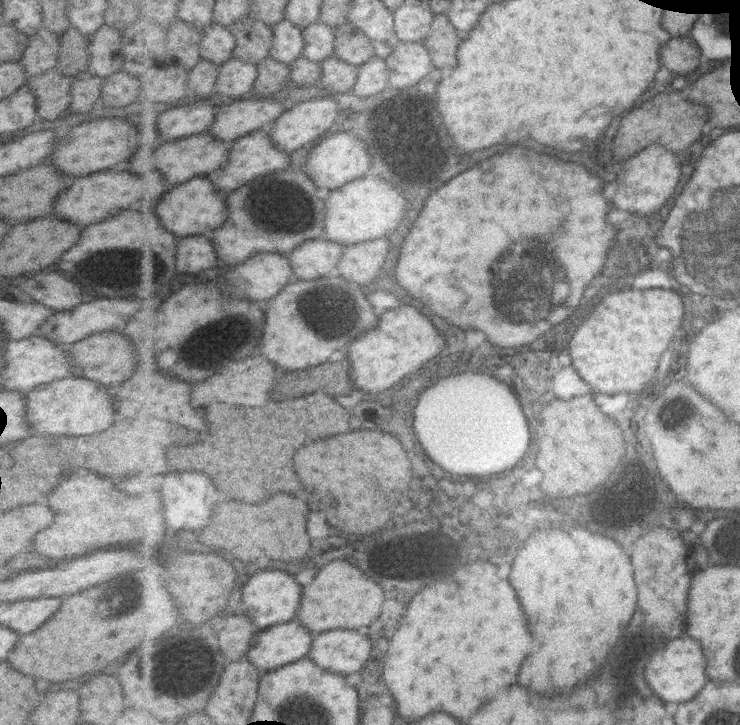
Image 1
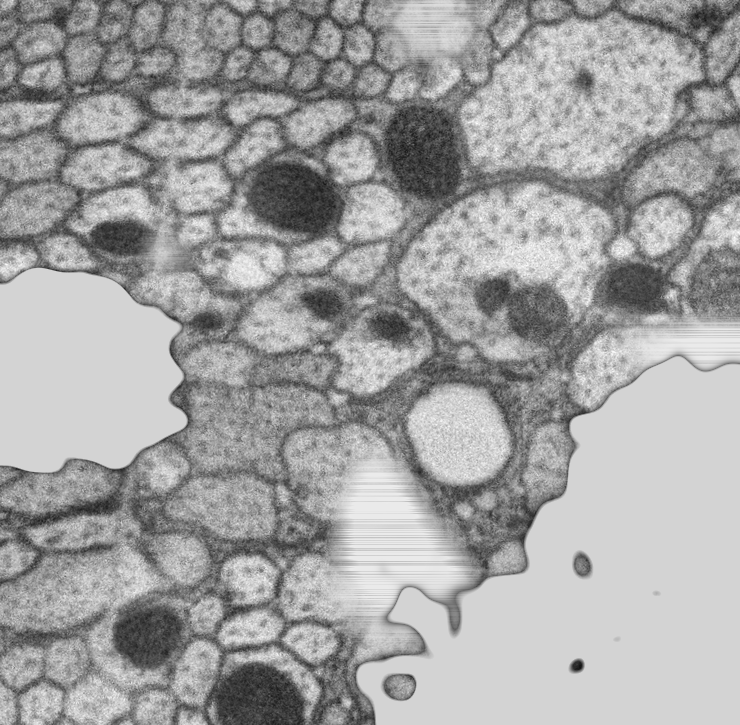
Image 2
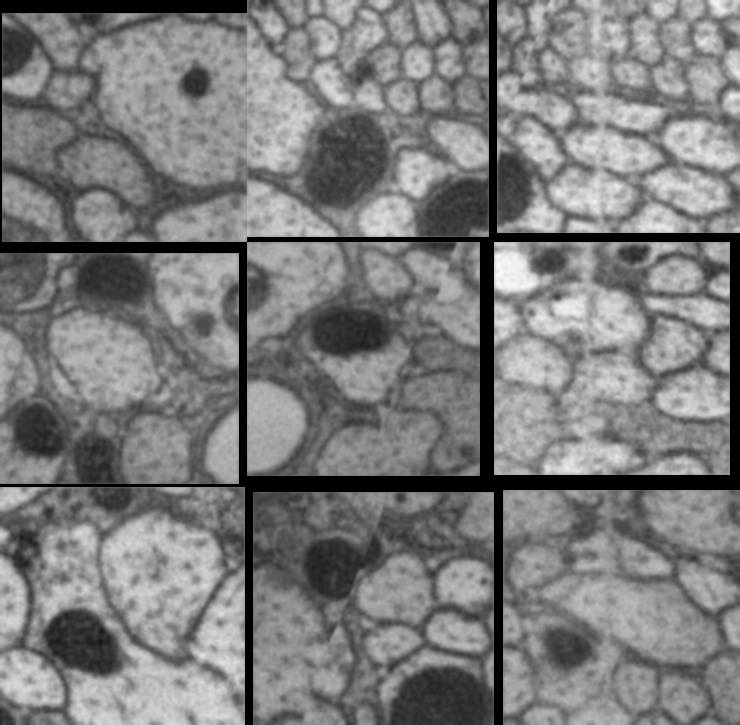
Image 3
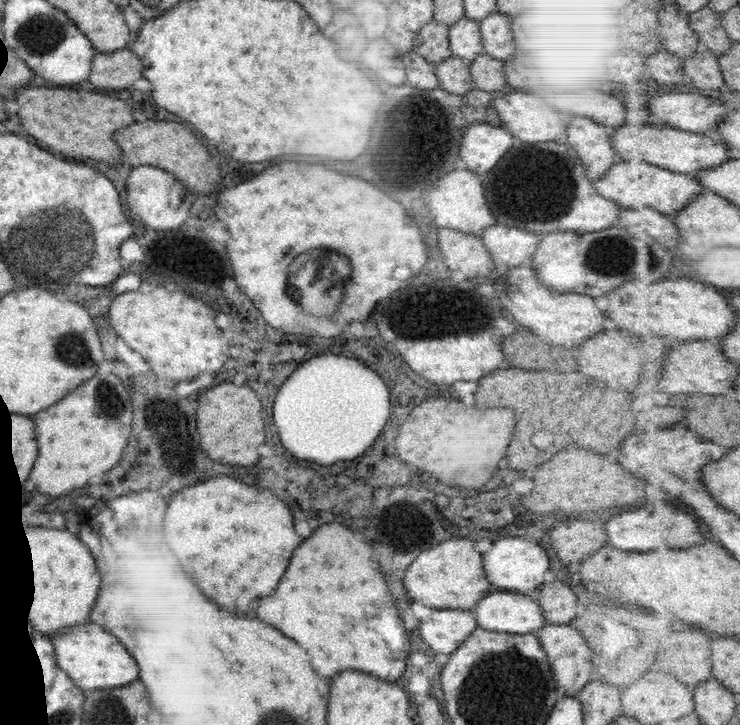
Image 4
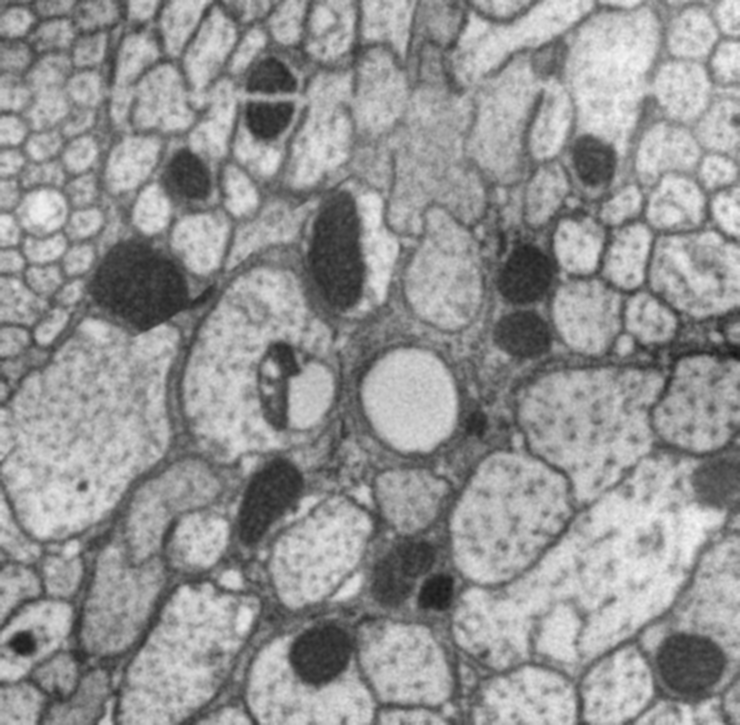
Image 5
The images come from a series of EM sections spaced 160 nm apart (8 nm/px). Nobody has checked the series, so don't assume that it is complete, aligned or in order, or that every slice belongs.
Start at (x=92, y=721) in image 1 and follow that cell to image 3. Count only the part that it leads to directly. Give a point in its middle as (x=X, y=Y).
(x=638, y=685)

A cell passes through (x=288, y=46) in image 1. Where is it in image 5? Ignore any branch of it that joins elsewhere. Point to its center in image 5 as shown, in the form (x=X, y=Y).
(x=41, y=211)

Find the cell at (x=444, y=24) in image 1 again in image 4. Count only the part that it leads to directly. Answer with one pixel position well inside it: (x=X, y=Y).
(x=350, y=41)

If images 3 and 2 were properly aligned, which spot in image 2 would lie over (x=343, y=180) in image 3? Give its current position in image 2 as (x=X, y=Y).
(x=412, y=177)

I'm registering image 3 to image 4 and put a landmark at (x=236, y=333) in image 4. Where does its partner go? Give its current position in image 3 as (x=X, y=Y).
(x=170, y=362)

